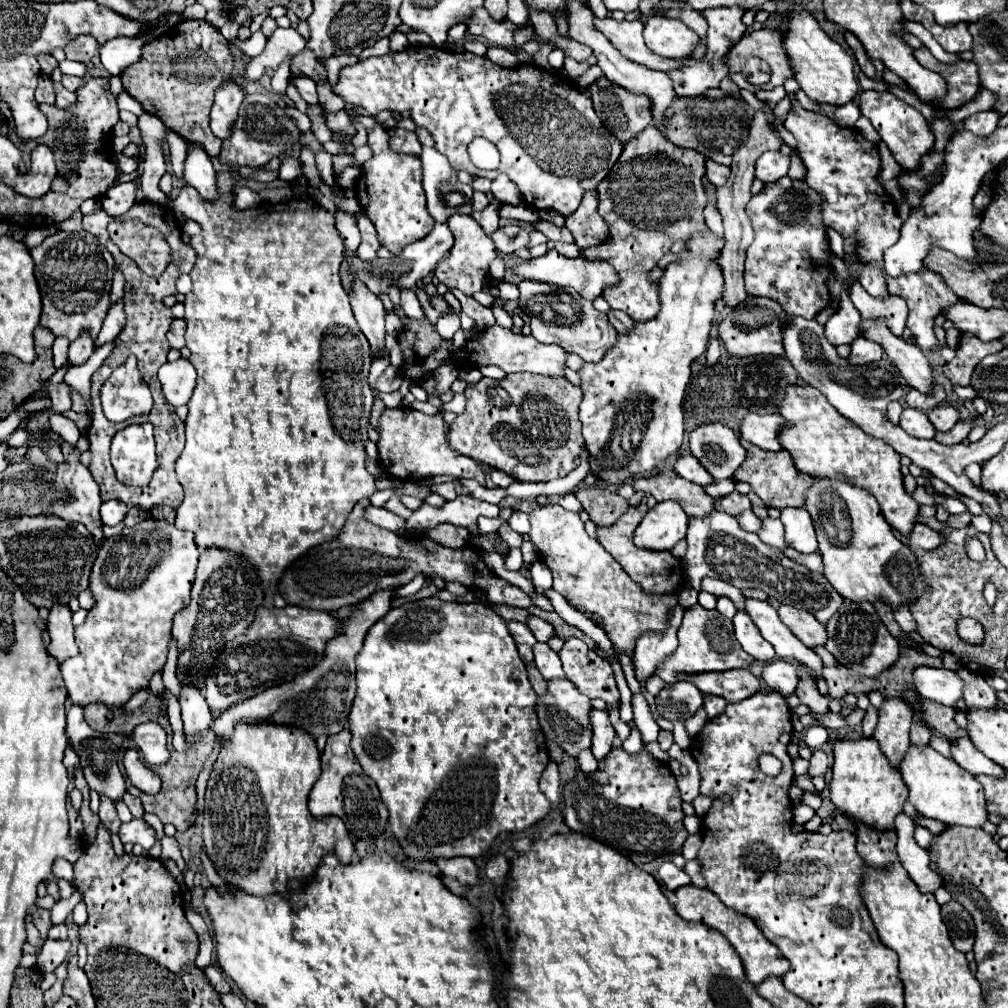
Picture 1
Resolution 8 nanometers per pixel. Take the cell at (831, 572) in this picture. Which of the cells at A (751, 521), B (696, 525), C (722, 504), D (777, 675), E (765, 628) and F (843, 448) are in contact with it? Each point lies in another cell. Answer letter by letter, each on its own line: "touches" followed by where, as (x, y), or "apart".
A: apart
B: touches (833, 586)
C: apart
D: apart
E: apart
F: touches (864, 489)

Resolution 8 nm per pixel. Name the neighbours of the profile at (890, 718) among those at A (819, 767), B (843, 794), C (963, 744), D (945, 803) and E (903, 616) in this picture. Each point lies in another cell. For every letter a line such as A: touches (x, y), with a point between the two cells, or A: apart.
A: apart
B: touches (883, 753)
C: apart
D: touches (903, 755)
E: apart

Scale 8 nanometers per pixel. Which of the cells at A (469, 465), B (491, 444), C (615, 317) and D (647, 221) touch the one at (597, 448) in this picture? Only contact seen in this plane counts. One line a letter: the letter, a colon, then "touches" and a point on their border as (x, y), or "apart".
A: apart
B: touches (579, 417)
C: touches (628, 329)
D: touches (659, 306)

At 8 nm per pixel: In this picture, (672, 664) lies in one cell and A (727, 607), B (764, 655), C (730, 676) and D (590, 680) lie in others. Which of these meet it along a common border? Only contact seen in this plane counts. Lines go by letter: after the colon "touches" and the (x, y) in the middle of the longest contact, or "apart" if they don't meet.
A: touches (723, 614)
B: touches (739, 642)
C: touches (711, 671)
D: apart

